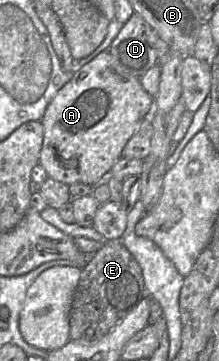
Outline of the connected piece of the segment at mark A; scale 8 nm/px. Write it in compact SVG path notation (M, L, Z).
M104 50L89 63L77 69L48 104L41 119L43 143L39 164L47 176L66 185L83 183L91 187L98 185L113 165L120 159L122 150L134 135L141 121L154 113L154 100L140 84L140 78L122 69L108 50Z

